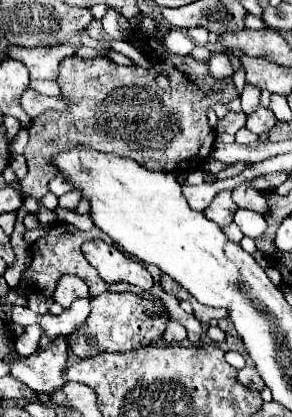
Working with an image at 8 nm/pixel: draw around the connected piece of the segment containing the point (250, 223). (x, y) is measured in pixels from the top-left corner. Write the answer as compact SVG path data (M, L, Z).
M237 208L233 220L241 228L241 232L249 238L259 238L267 230L265 218L253 210L247 210L247 208Z

